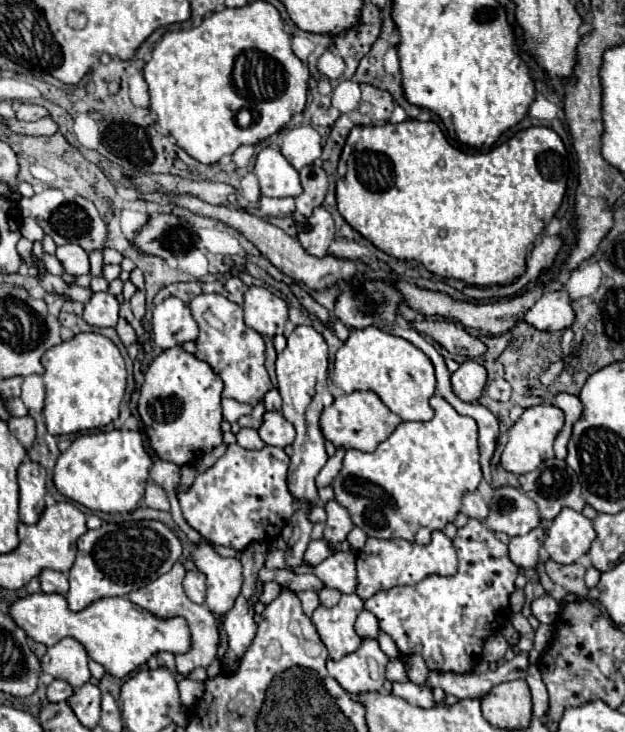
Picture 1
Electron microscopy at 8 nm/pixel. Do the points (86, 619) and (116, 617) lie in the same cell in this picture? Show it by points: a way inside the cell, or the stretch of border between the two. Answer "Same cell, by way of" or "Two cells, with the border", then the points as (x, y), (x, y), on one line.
Same cell, by way of (99, 624), (107, 631)

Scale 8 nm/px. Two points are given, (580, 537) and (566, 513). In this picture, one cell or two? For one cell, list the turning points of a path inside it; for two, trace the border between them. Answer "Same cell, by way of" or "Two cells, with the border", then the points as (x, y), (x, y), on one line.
Same cell, by way of (570, 536)

